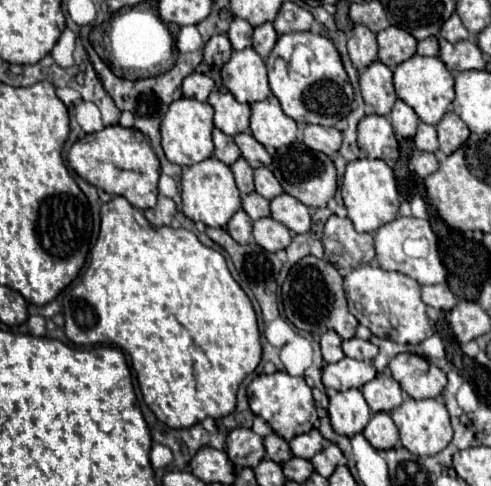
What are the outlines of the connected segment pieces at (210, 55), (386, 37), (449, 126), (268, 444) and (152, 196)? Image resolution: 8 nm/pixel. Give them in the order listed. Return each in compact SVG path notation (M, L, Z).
M226 34L212 36L204 46L204 62L210 66L224 66L232 56L232 44Z
M390 26L378 34L378 46L380 46L380 62L388 68L396 68L400 62L408 60L416 54L418 40L404 32L402 28Z
M446 112L436 128L438 128L440 150L444 154L452 154L460 144L468 140L468 134L470 134L468 126L454 112Z
M270 434L264 438L264 448L266 448L266 458L278 462L278 464L284 464L292 458L292 450L288 446L288 442L284 438L280 438L278 434Z
M116 124L106 126L102 132L86 134L70 148L68 164L80 178L88 180L92 186L108 194L124 196L138 210L152 208L158 200L160 162L150 142L138 128L124 128Z

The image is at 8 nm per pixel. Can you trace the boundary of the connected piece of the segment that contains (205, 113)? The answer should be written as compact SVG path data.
M180 98L170 104L170 110L166 118L162 120L160 132L162 132L162 148L170 162L180 166L192 166L212 156L214 144L212 144L212 116L214 108L208 102L198 102L192 98Z

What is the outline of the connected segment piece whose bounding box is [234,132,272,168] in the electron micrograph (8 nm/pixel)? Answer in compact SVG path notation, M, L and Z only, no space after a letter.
M240 132L234 136L240 152L242 152L242 158L246 158L246 162L252 166L252 168L260 168L260 166L270 166L272 158L270 154L266 152L266 148L250 134L250 132Z

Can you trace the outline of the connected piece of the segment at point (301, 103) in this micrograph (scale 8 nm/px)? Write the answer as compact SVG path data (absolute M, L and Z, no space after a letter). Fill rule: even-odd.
M294 32L294 34L284 34L278 38L274 50L266 58L268 66L268 80L274 96L280 100L282 110L286 116L296 120L298 124L322 124L322 126L336 126L342 118L348 116L352 100L354 100L354 90L350 86L348 74L342 66L340 54L334 48L334 44L314 32ZM306 44L314 50L314 62L312 62L312 74L310 76L300 76L290 70L290 56L294 52L294 46Z

